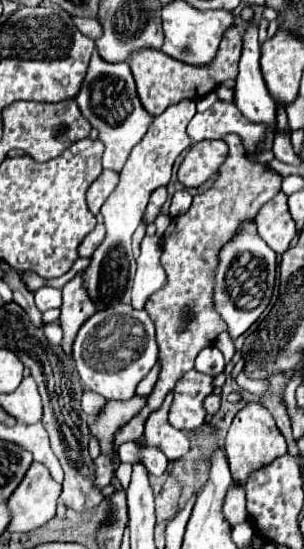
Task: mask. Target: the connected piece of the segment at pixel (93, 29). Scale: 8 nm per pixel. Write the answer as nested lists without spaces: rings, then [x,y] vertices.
[[[71,16],[71,20],[73,20],[73,24],[79,28],[81,34],[85,34],[85,36],[89,36],[89,38],[93,38],[93,40],[103,34],[101,24],[99,24],[97,20],[93,20],[93,18],[75,18],[75,16]]]

